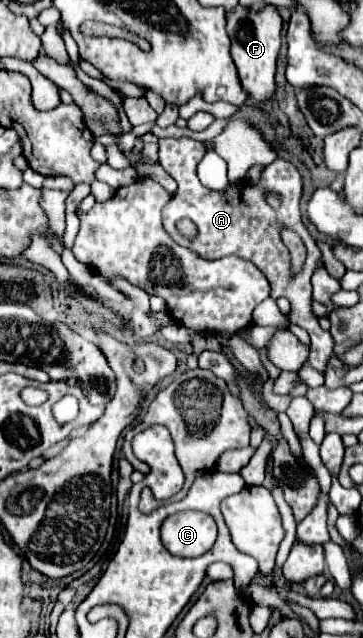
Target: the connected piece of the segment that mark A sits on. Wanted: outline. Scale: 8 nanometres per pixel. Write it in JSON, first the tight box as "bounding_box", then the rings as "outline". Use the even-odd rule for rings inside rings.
{"bounding_box":[159,137,333,373],"outline":[[[187,137],[159,139],[159,163],[177,181],[177,191],[173,199],[161,211],[165,231],[173,237],[173,241],[177,241],[177,245],[193,249],[199,257],[205,257],[207,261],[215,261],[225,255],[237,255],[255,263],[271,285],[271,297],[273,299],[287,297],[291,301],[291,315],[289,315],[291,323],[303,327],[311,337],[309,365],[319,373],[325,373],[329,357],[333,357],[333,341],[331,341],[331,333],[323,331],[317,323],[317,317],[311,313],[311,275],[317,267],[317,261],[321,259],[321,251],[317,249],[315,239],[309,235],[307,227],[301,221],[299,199],[301,199],[303,181],[297,167],[285,159],[275,159],[271,165],[265,167],[259,185],[249,185],[241,181],[241,183],[231,183],[225,191],[209,191],[197,181],[197,165],[203,159],[203,155],[205,155],[205,147],[201,141],[187,139]],[[263,191],[279,193],[283,197],[281,207],[271,209],[265,203],[265,197],[261,195]],[[185,217],[191,219],[199,229],[197,239],[193,241],[183,239],[175,229],[177,221]],[[281,229],[295,231],[307,247],[307,259],[301,271],[297,273],[291,271],[291,253],[281,241]]]}

